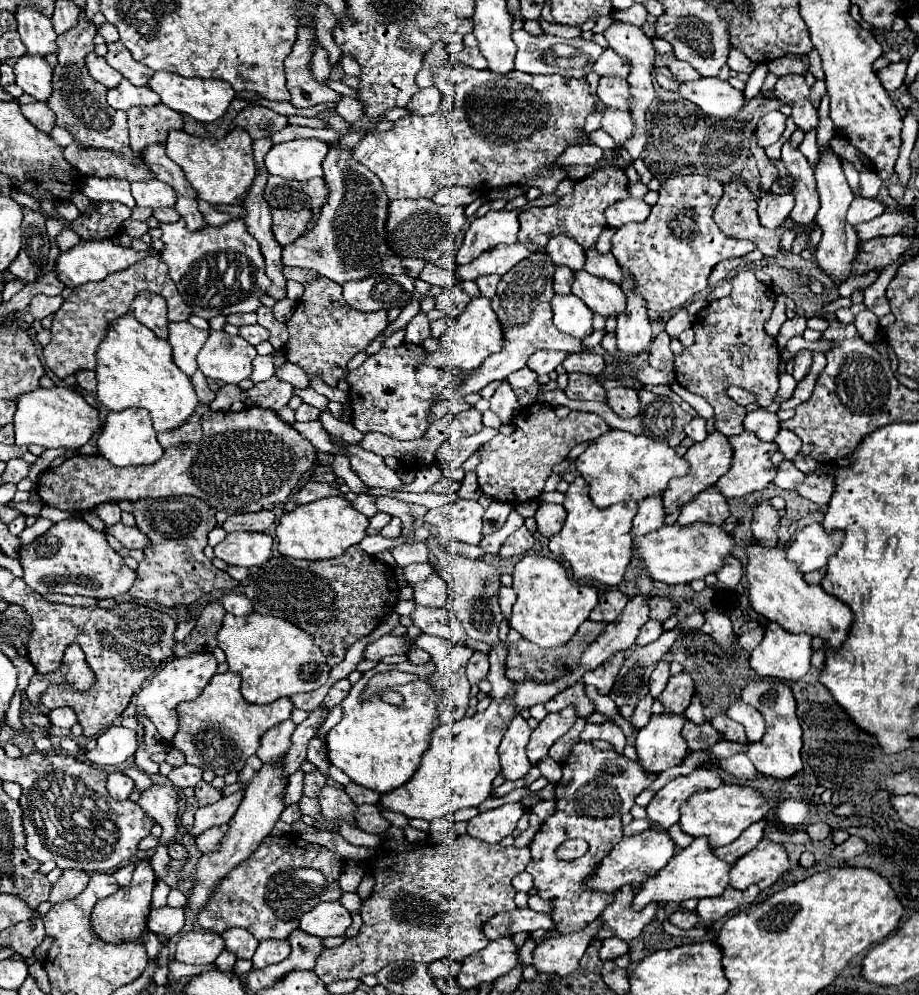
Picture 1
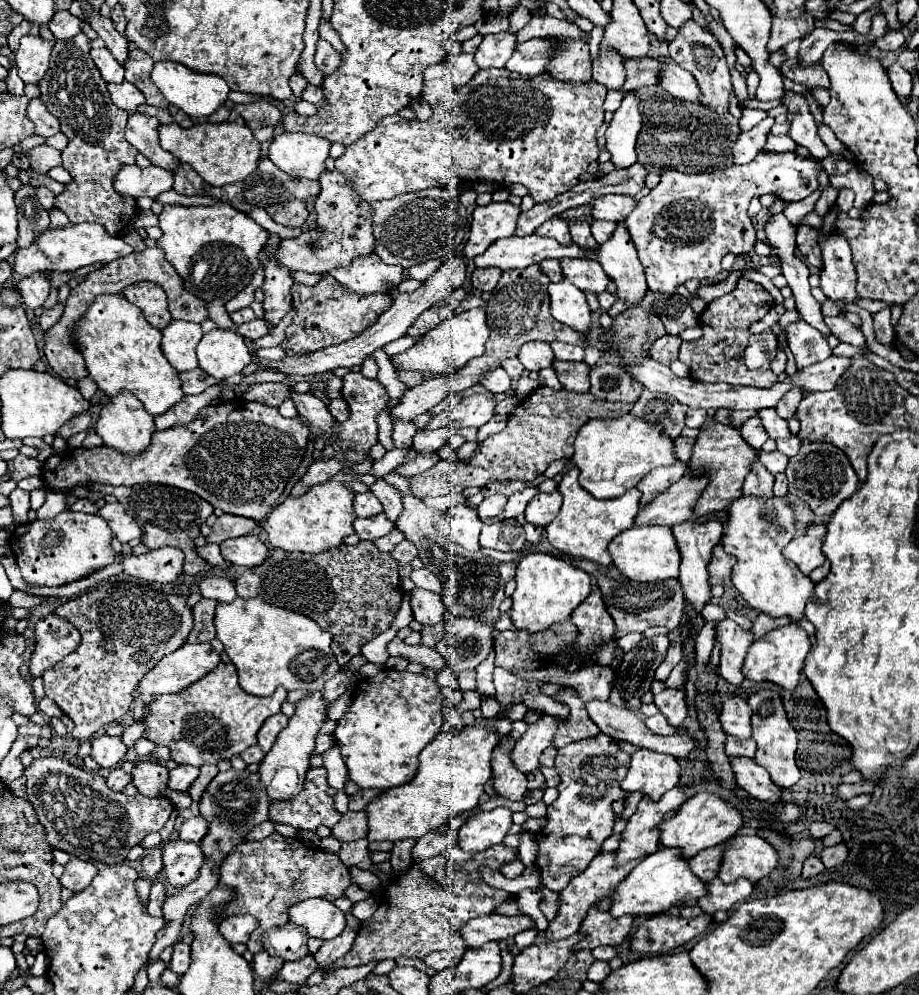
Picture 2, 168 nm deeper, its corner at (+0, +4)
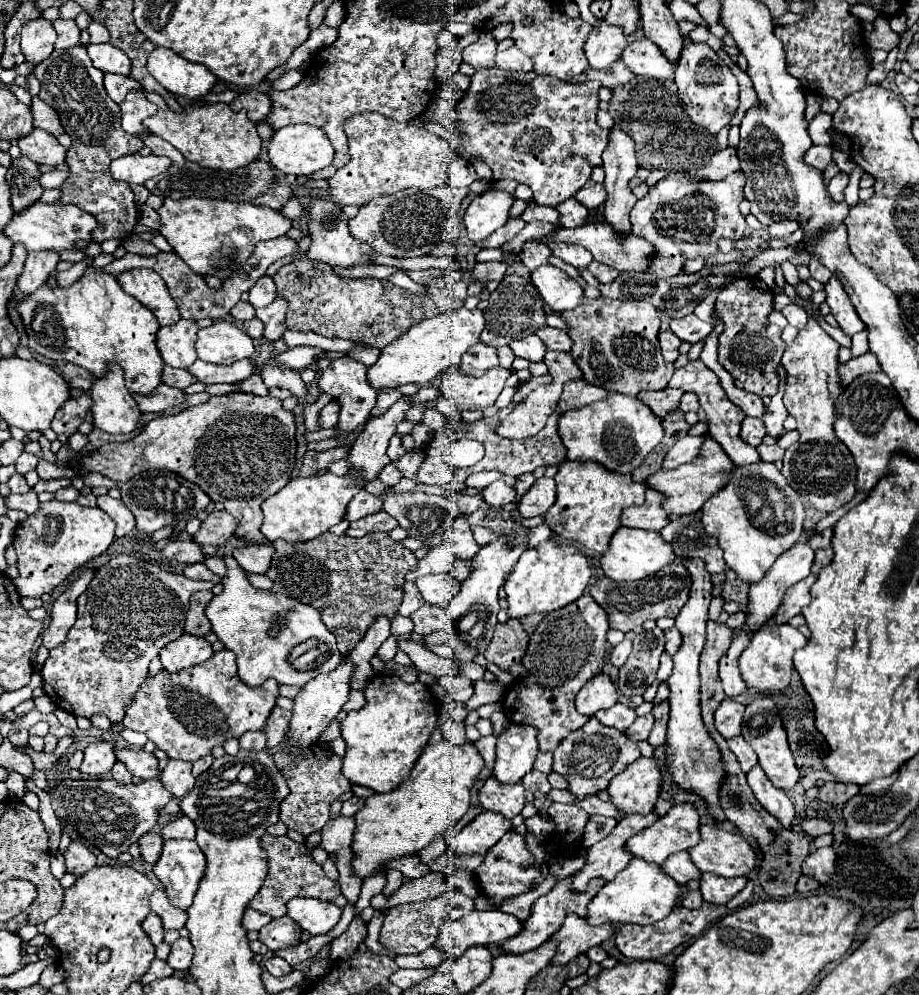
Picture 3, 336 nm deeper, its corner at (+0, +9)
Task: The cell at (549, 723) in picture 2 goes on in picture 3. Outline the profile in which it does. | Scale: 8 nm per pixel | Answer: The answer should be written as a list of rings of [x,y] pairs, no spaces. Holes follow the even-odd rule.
[[[512,724],[498,738],[496,764],[492,776],[502,784],[520,782],[526,772],[532,770],[538,754],[538,730],[534,726]]]

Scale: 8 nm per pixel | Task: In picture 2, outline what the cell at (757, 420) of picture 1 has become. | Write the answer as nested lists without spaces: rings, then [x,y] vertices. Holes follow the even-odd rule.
[[[758,417],[748,419],[748,421],[742,425],[740,435],[742,435],[742,439],[744,439],[750,447],[754,447],[754,449],[760,449],[760,447],[766,443],[766,439],[768,439],[766,429],[762,427],[762,421],[760,421]]]

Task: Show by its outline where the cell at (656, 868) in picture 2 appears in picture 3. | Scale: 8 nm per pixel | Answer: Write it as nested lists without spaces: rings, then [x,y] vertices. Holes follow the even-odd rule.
[[[632,858],[630,864],[618,872],[618,876],[610,882],[604,884],[604,888],[592,898],[592,902],[588,904],[588,916],[586,920],[590,924],[654,924],[658,920],[662,920],[666,914],[670,914],[670,910],[674,908],[674,904],[680,900],[682,896],[682,888],[680,884],[670,878],[660,864],[652,864],[646,862],[644,858]]]

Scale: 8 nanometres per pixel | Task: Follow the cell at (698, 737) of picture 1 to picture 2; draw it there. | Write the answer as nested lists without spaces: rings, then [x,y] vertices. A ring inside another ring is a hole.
[[[656,713],[652,717],[646,717],[646,725],[652,733],[658,733],[658,735],[672,735],[672,733],[678,733],[676,727],[670,727],[670,723],[662,717],[662,713]]]

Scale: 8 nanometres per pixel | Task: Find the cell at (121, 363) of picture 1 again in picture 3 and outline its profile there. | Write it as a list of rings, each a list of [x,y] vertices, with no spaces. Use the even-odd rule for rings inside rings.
[[[86,268],[82,278],[70,288],[50,288],[42,286],[38,292],[30,294],[24,302],[20,302],[18,312],[24,318],[24,326],[28,332],[30,348],[44,358],[50,360],[66,360],[90,370],[96,378],[104,378],[110,364],[118,364],[126,374],[126,386],[134,394],[152,396],[152,392],[162,384],[162,368],[164,360],[156,346],[156,332],[160,328],[156,316],[140,304],[136,298],[128,296],[114,276],[102,274],[100,268]]]

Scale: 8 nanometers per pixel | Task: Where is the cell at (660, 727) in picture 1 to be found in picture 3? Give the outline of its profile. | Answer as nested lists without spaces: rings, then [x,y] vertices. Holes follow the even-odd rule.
[[[640,756],[624,772],[616,774],[608,786],[612,802],[622,814],[640,812],[648,814],[662,788],[662,770],[656,758]]]

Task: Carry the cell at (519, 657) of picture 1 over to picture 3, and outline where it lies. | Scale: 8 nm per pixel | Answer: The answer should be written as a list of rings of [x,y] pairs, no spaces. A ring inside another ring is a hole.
[[[530,614],[520,620],[508,620],[504,624],[496,624],[492,642],[486,648],[484,658],[496,664],[500,670],[510,670],[514,664],[520,664],[528,652],[530,636],[534,634],[534,626],[542,622],[544,614]]]

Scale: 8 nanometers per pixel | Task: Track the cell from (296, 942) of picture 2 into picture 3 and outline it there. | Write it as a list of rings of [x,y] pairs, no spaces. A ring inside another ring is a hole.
[[[282,916],[282,918],[270,920],[260,930],[258,940],[262,944],[266,944],[272,952],[276,952],[282,948],[294,948],[300,942],[300,932],[302,932],[302,928],[298,922],[294,922],[288,916]]]

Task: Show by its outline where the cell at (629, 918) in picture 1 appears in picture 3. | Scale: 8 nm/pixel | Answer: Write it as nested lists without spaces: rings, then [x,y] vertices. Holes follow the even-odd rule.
[[[568,914],[562,928],[552,936],[558,942],[558,950],[554,956],[554,964],[566,964],[574,960],[578,954],[588,952],[592,946],[602,944],[606,938],[614,934],[612,924],[590,926],[586,918],[578,914]]]

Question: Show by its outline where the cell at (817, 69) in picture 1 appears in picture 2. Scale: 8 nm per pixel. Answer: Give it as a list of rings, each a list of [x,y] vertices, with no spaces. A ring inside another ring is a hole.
[[[800,41],[788,43],[782,51],[786,55],[786,59],[780,67],[784,77],[788,77],[790,81],[794,81],[798,85],[804,85],[806,89],[816,89],[816,87],[830,89],[828,75],[826,75],[824,67],[820,65],[820,61],[814,63],[814,65],[808,65],[808,67],[798,65],[798,61],[800,61]]]

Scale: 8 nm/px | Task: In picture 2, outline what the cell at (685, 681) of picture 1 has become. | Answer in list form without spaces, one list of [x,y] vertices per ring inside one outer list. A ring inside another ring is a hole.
[[[654,681],[652,683],[652,693],[654,693],[654,703],[660,709],[660,713],[668,719],[670,725],[680,727],[682,721],[688,715],[686,707],[686,695],[682,689],[670,689],[664,683]]]

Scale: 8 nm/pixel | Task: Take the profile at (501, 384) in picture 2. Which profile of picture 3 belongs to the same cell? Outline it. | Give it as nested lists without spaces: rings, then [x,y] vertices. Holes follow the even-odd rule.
[[[478,344],[474,346],[474,350],[468,350],[464,356],[462,356],[462,364],[460,364],[460,370],[468,376],[482,376],[486,370],[498,366],[498,356],[496,356],[496,350],[490,348],[490,346],[484,346],[484,344]]]

